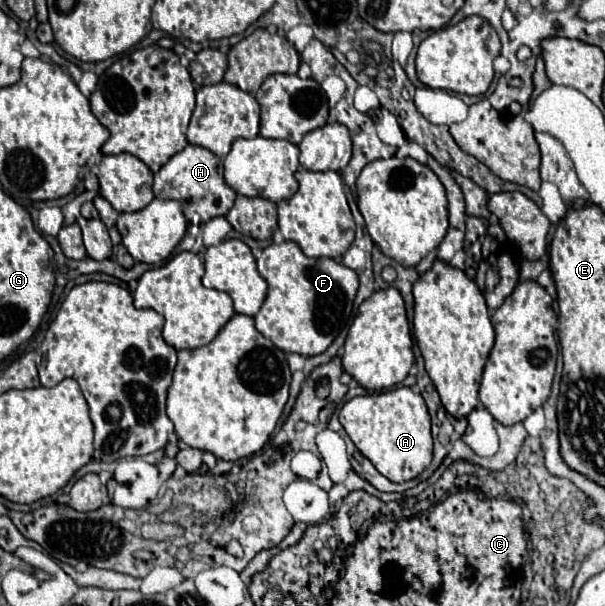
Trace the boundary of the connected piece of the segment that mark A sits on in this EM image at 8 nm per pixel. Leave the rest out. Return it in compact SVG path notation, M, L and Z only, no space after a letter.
M394 387L390 391L350 399L340 411L340 423L358 451L390 481L402 483L414 479L432 461L430 415L422 395L410 387Z

